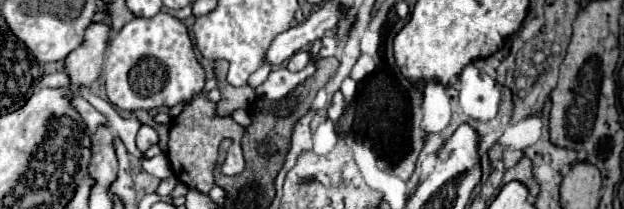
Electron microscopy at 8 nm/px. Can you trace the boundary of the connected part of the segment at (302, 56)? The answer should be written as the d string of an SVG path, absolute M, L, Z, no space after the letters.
M301 50L301 52L297 52L297 54L291 56L291 60L287 62L287 68L291 72L299 72L299 70L303 70L307 66L307 62L309 62L309 52Z

